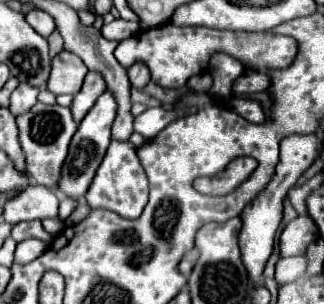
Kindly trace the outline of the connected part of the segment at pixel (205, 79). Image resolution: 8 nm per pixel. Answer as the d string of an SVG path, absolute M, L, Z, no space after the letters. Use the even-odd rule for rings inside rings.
M206 72L191 77L187 82L187 87L189 90L196 92L208 92L212 87L212 84L212 76L210 73Z

